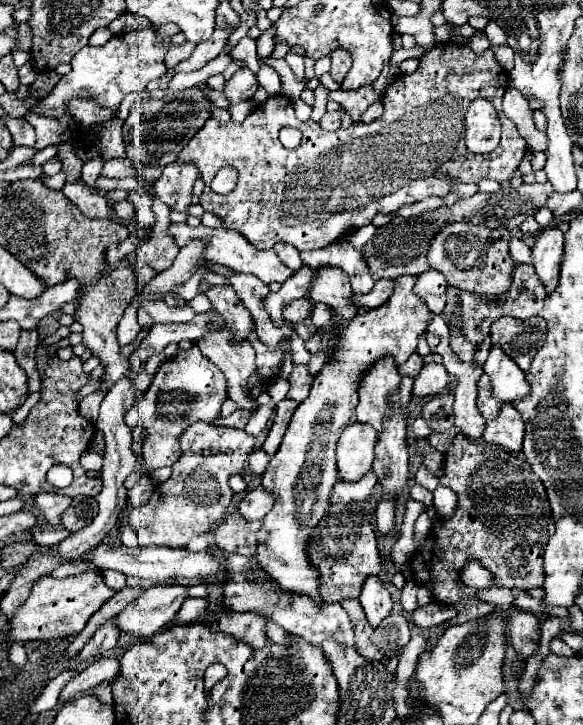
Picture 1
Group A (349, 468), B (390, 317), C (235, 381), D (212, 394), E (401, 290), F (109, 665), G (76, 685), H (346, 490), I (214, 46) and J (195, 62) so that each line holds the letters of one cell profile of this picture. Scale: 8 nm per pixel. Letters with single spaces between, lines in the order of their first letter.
A
B E
C
D
F G
H
I J

